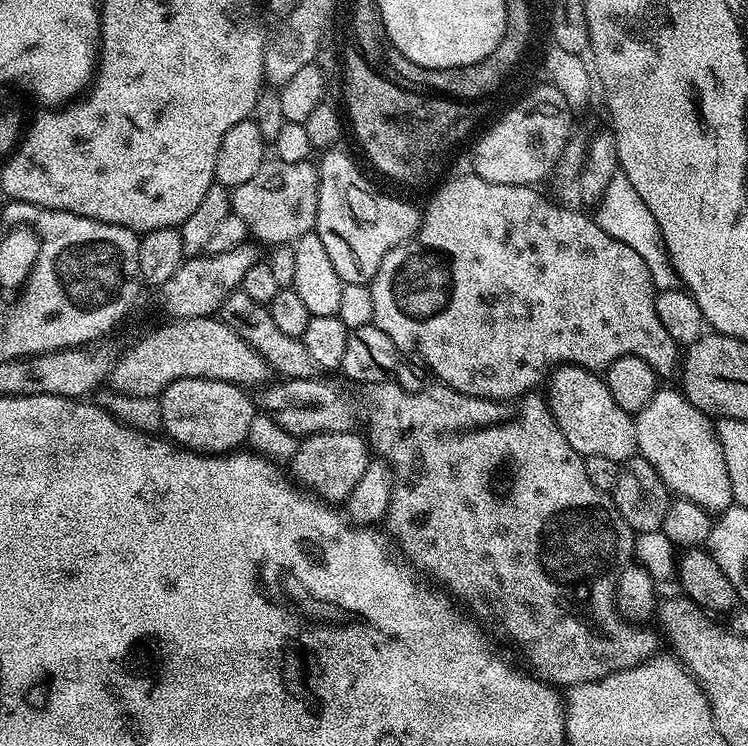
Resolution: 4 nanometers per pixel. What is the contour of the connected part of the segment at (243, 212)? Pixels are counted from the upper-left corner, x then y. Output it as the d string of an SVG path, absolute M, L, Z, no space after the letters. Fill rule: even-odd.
M272 158L242 186L231 189L232 212L246 222L249 233L267 246L290 244L316 227L316 206L320 175L311 159L282 162Z

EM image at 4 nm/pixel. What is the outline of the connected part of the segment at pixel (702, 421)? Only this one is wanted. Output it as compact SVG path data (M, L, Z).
M661 387L650 398L650 402L641 412L635 413L636 447L639 455L650 462L658 470L662 482L666 482L669 493L675 494L679 499L698 502L713 514L720 514L732 503L732 487L730 474L726 474L726 458L722 454L722 446L716 437L715 423L710 419L709 413L696 408L688 401L683 391Z

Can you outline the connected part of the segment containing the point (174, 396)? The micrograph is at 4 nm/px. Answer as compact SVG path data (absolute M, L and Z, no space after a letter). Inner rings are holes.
M182 378L170 382L159 394L160 424L167 439L181 448L190 448L209 454L223 454L239 449L248 439L248 431L258 414L245 389L238 384Z

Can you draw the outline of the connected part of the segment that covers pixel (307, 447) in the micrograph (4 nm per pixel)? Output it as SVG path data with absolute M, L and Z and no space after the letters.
M359 431L315 432L300 440L298 450L292 455L290 467L307 489L328 502L347 501L362 480L370 459L370 444Z

